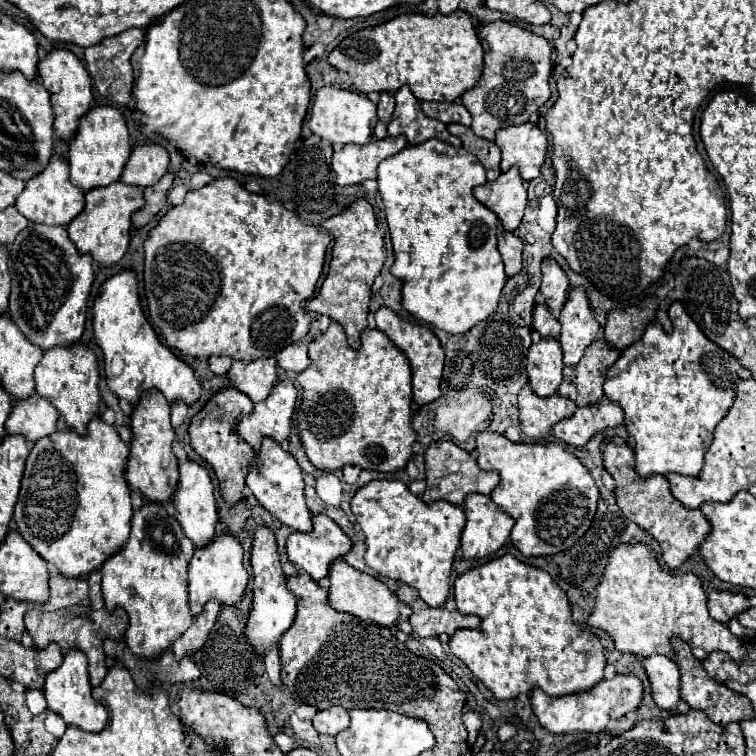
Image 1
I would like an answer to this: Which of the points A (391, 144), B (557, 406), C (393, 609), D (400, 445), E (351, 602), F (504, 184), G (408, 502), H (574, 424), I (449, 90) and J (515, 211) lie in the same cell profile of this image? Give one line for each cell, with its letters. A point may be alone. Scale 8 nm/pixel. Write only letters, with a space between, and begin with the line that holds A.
A
B
C E
D
F J
G
H
I

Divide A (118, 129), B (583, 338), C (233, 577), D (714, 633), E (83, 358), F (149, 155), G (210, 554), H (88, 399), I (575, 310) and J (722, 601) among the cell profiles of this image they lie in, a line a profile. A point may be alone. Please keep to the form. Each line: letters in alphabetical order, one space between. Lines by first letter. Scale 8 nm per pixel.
A
B I
C G
D
E H
F
J

